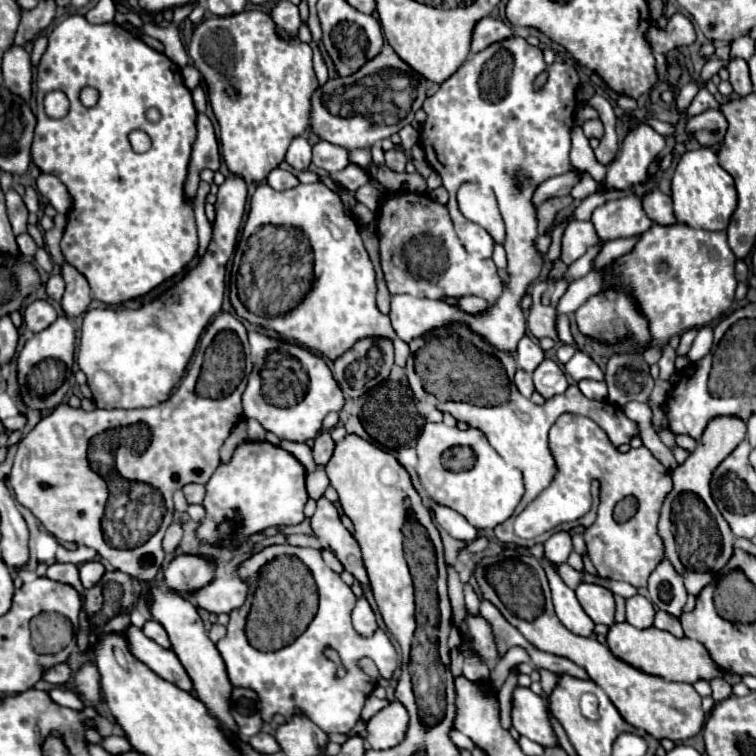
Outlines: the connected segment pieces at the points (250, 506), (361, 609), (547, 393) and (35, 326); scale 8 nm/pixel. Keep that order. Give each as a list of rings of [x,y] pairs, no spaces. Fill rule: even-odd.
[[[242,442],[232,458],[216,468],[206,484],[206,518],[198,528],[198,538],[210,544],[228,540],[240,542],[242,538],[256,534],[270,526],[290,526],[304,520],[306,494],[306,468],[288,450],[262,442]]]
[[[364,596],[358,598],[358,602],[352,610],[352,624],[354,624],[356,632],[362,636],[370,636],[378,628],[376,616],[374,616],[374,612],[372,612],[372,608]]]
[[[544,360],[534,370],[534,386],[536,386],[536,392],[540,392],[544,398],[552,398],[566,392],[568,380],[554,360]]]
[[[36,300],[32,302],[26,312],[24,312],[24,326],[30,332],[42,332],[44,328],[48,328],[54,320],[58,318],[56,310],[52,308],[52,304],[44,302],[44,300]]]

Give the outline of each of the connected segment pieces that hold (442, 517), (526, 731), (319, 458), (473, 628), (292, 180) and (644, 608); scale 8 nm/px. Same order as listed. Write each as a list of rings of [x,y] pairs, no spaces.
[[[434,504],[432,512],[434,512],[436,522],[452,538],[458,538],[458,540],[464,540],[464,542],[474,542],[478,538],[478,530],[462,514],[458,514],[456,510],[452,510],[448,506],[442,506],[442,504]]]
[[[516,686],[512,692],[512,726],[526,738],[542,744],[556,746],[556,736],[548,722],[546,706],[540,696],[530,688]]]
[[[320,432],[314,438],[314,446],[312,446],[312,456],[314,456],[314,462],[316,462],[318,468],[328,464],[330,456],[332,456],[332,450],[334,450],[334,440],[330,438],[328,432]]]
[[[466,612],[466,618],[460,624],[460,628],[464,628],[464,632],[470,632],[474,648],[476,648],[476,652],[480,654],[480,658],[484,662],[498,662],[500,652],[498,652],[498,646],[494,642],[492,626],[482,614]]]
[[[274,168],[270,174],[268,174],[268,184],[274,188],[274,190],[288,190],[288,188],[294,188],[300,184],[300,180],[288,172],[288,170],[282,170],[282,168]]]
[[[640,594],[628,598],[626,600],[626,622],[632,624],[634,628],[640,628],[640,630],[642,628],[650,628],[652,622],[654,622],[652,604]]]

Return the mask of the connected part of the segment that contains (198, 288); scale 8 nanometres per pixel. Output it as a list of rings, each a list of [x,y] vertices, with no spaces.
[[[230,174],[218,192],[216,222],[212,224],[214,236],[208,252],[204,254],[204,260],[196,264],[184,276],[184,280],[176,282],[162,298],[155,299],[152,304],[144,304],[138,310],[96,308],[84,314],[76,362],[86,374],[88,382],[98,370],[104,370],[120,388],[118,404],[106,404],[102,398],[94,398],[94,404],[98,408],[156,406],[164,402],[172,388],[178,384],[202,330],[208,326],[214,314],[220,312],[226,262],[235,252],[246,208],[246,196],[248,188],[244,178],[238,178],[238,174]]]

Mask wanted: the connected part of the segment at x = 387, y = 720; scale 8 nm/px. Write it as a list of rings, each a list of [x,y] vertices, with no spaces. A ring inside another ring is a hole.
[[[390,702],[376,716],[368,720],[368,744],[374,750],[388,750],[406,738],[408,714],[400,702]]]

